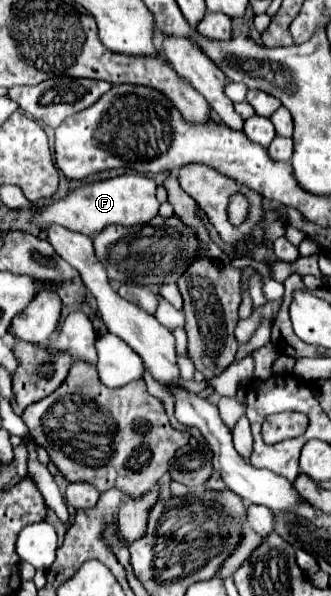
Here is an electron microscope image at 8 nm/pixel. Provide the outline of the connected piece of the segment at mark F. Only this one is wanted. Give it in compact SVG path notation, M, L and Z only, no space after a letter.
M124 174L112 180L84 184L64 200L44 204L40 218L36 220L40 226L46 224L62 224L72 232L80 232L86 236L96 236L106 224L120 224L120 226L136 226L146 224L158 214L160 202L156 198L156 182L154 178L142 174Z

